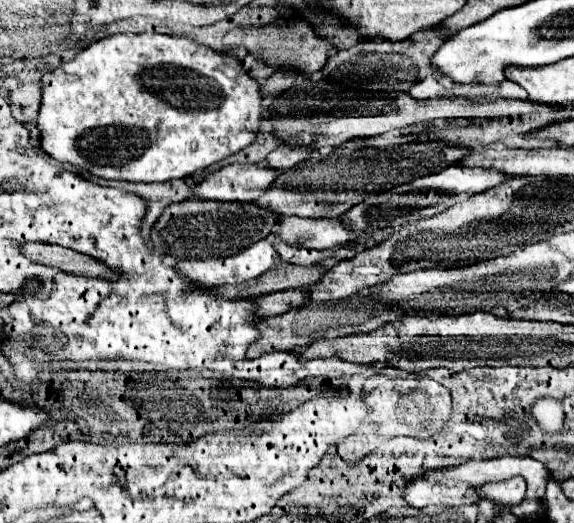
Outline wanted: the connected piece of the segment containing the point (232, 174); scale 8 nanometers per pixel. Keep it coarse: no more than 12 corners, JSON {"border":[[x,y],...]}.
{"border":[[225,165],[191,187],[199,199],[255,201],[265,165]]}

